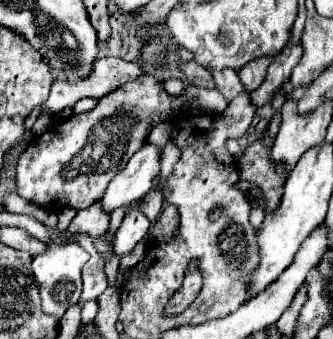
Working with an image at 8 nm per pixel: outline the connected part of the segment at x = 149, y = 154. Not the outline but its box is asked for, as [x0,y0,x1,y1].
[103,141,161,211]

